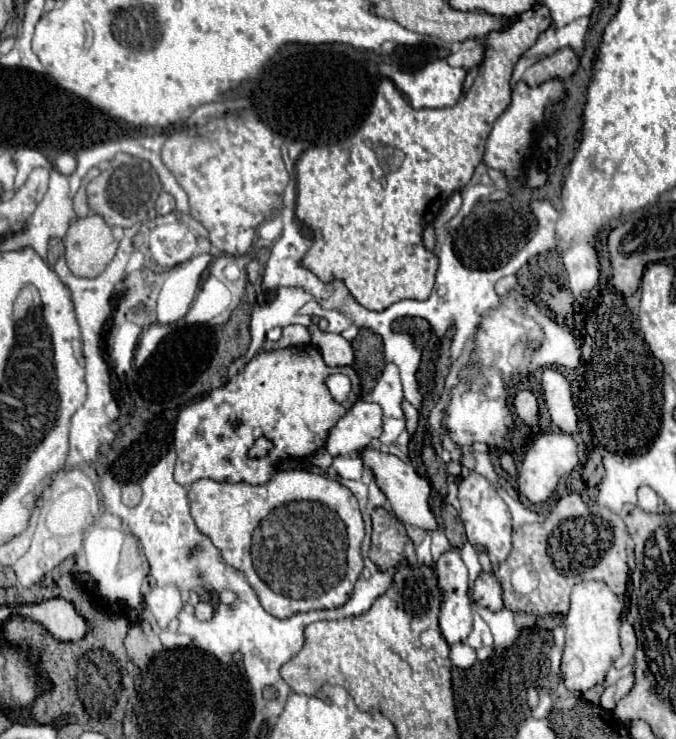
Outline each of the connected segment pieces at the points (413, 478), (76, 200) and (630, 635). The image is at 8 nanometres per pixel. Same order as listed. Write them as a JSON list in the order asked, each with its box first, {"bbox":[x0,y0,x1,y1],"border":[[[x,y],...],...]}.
[{"bbox":[359,448,439,530],"border":[[[363,448],[359,450],[359,458],[363,460],[363,468],[369,470],[379,486],[379,490],[385,494],[391,510],[401,516],[407,524],[413,524],[413,526],[419,526],[423,530],[435,530],[439,524],[433,516],[433,512],[427,508],[427,502],[429,502],[429,496],[431,496],[431,486],[425,478],[421,478],[415,468],[403,460],[399,460],[397,456],[393,454],[385,454],[377,448]]]},{"bbox":[73,172,93,216],"border":[[[93,172],[91,174],[87,174],[85,178],[83,178],[83,182],[81,182],[81,186],[79,186],[79,190],[77,190],[77,194],[73,196],[73,210],[75,210],[75,214],[77,216],[87,216],[91,210],[89,210],[89,206],[87,206],[87,196],[85,196],[85,186],[87,186],[87,182],[93,178]]]},{"bbox":[613,620,637,668],"border":[[[627,620],[621,624],[621,648],[623,648],[623,654],[615,660],[615,664],[613,664],[615,668],[625,668],[627,664],[631,664],[635,650],[637,650],[635,632],[633,632],[633,626]]]}]

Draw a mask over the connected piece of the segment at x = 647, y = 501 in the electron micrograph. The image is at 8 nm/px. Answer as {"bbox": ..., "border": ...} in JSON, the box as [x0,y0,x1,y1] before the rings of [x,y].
{"bbox":[639,488,659,512],"border":[[[639,488],[639,506],[645,510],[645,512],[657,512],[659,510],[659,498],[655,496],[653,490],[649,488]]]}

